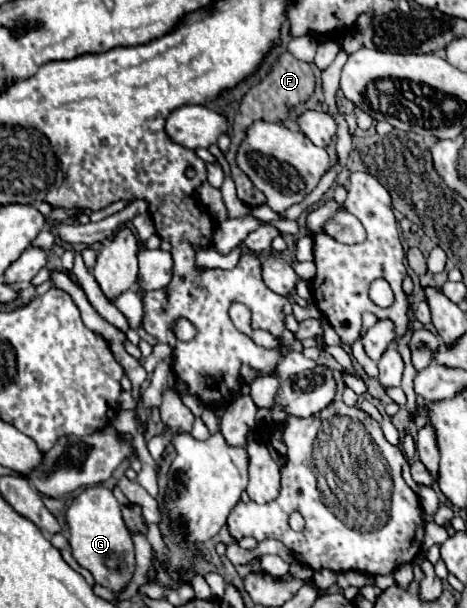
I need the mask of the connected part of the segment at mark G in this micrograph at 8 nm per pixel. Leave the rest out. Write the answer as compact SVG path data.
M103 485L83 489L71 501L65 517L69 525L69 545L75 561L91 571L95 583L111 591L125 589L135 571L135 551L131 533L127 531L121 517L121 505L117 503L111 489Z

